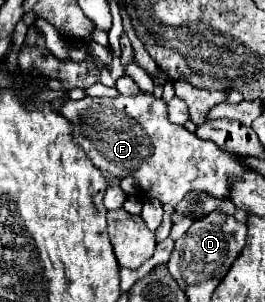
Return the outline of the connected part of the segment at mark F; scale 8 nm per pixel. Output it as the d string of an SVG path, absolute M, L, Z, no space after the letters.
M140 93L134 97L118 95L116 99L84 97L80 101L66 101L60 107L60 113L72 123L76 145L82 147L86 157L100 171L108 171L118 179L124 179L126 175L136 177L142 193L146 197L158 197L162 203L178 205L182 197L190 191L206 191L216 199L224 199L230 195L228 175L242 175L244 171L248 171L248 167L238 161L238 155L222 153L222 149L218 149L214 143L202 141L194 137L194 133L186 131L182 125L170 123L164 99L156 99L152 93Z

